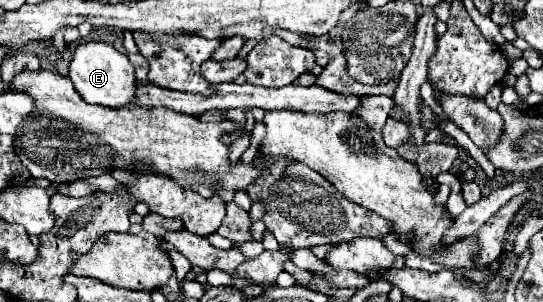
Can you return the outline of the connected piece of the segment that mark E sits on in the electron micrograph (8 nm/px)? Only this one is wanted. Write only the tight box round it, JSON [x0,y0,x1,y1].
[68,41,136,107]

